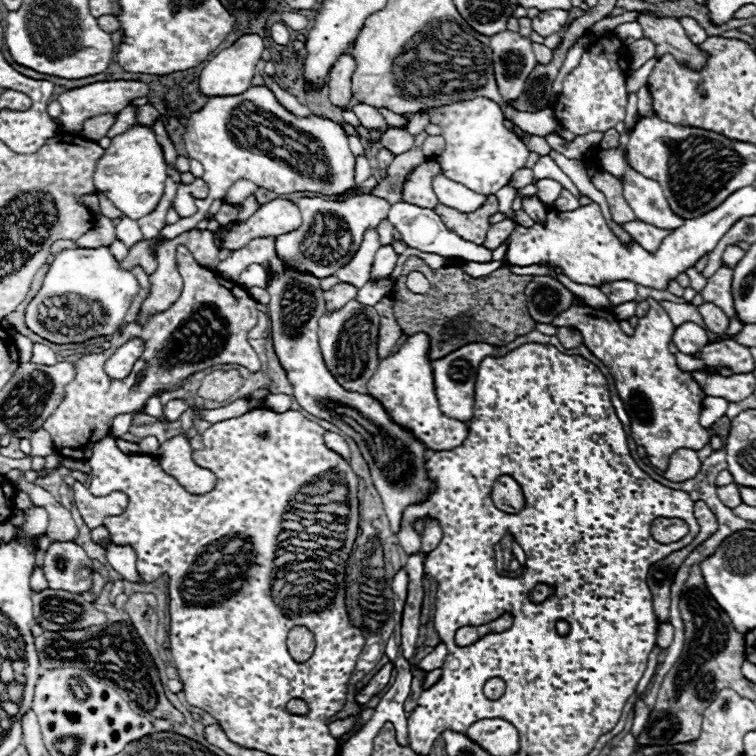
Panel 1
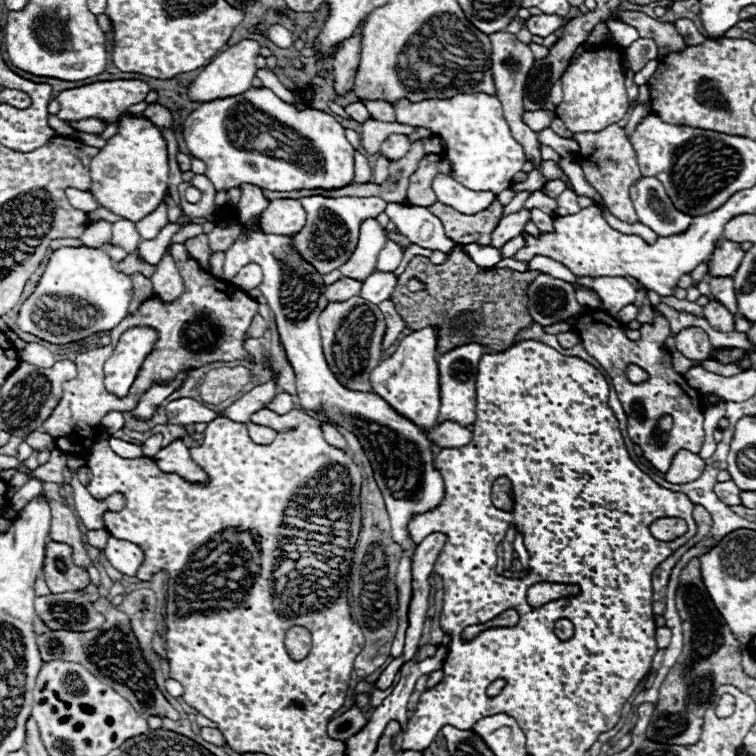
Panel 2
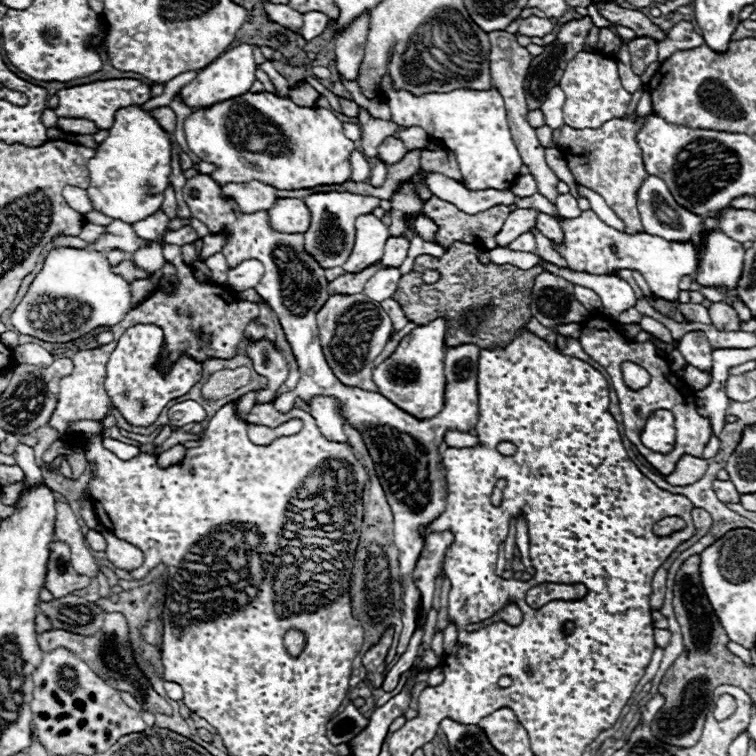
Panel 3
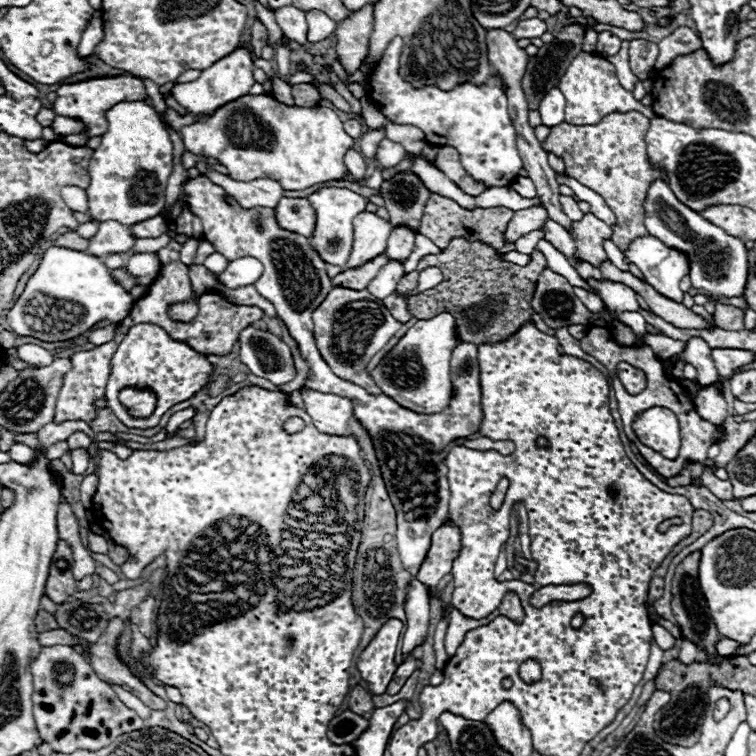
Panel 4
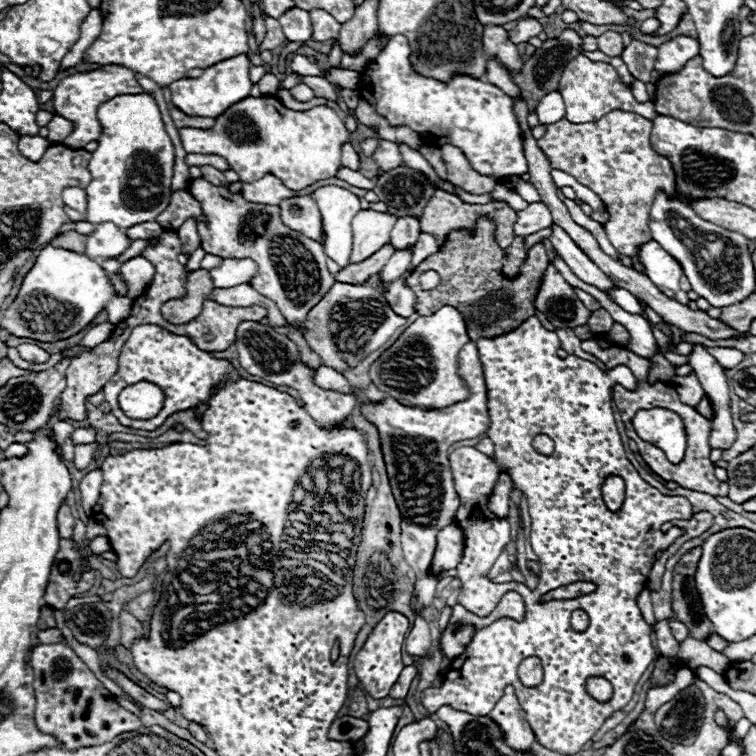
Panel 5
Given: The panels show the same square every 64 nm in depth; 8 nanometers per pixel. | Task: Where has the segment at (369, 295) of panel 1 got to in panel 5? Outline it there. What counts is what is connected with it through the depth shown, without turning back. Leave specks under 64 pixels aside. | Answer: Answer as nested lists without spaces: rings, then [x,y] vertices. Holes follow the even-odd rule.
[[[414,246],[406,248],[406,250],[398,250],[392,254],[392,258],[388,260],[388,264],[382,268],[382,282],[384,282],[384,288],[388,290],[388,286],[408,270],[408,264],[412,260],[412,252],[414,252]]]

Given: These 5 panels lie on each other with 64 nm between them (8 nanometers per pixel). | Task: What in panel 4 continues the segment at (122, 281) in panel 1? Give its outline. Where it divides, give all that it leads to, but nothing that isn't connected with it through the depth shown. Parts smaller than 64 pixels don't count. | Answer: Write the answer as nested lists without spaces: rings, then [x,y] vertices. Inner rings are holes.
[[[52,246],[44,252],[38,270],[28,278],[22,296],[8,312],[8,326],[20,336],[60,342],[86,332],[102,318],[118,324],[124,316],[128,316],[132,306],[134,298],[120,284],[116,284],[108,268],[96,256]]]

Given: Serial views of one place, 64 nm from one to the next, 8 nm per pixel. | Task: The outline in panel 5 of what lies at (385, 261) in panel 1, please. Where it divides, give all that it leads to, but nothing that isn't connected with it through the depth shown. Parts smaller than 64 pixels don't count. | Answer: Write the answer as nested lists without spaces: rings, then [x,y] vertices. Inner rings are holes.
[[[404,216],[404,218],[396,220],[390,240],[396,250],[402,250],[402,248],[414,244],[418,240],[418,236],[420,236],[420,220],[414,216]]]

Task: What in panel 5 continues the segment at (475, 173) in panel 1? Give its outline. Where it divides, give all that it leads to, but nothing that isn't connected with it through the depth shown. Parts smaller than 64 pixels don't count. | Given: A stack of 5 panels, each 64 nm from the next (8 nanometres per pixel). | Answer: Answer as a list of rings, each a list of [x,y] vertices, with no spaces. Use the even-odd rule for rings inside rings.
[[[402,34],[392,36],[392,40],[386,44],[386,48],[370,62],[370,66],[364,70],[362,80],[360,80],[360,96],[382,116],[386,118],[392,126],[408,126],[414,132],[418,132],[424,142],[436,145],[452,144],[462,148],[474,170],[480,174],[494,176],[496,180],[504,180],[510,174],[522,176],[528,172],[528,162],[524,156],[522,140],[520,140],[520,124],[514,114],[514,100],[506,96],[500,88],[496,88],[490,82],[484,82],[480,78],[472,78],[468,74],[454,74],[450,82],[440,82],[434,78],[420,76],[414,72],[410,64],[410,44],[408,38]]]

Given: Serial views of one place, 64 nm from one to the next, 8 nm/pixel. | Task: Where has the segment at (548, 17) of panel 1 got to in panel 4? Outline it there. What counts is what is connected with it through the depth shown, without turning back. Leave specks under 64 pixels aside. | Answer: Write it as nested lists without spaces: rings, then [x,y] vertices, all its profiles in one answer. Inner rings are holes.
[[[528,18],[528,20],[520,20],[518,28],[512,32],[512,36],[516,40],[520,38],[540,38],[546,32],[546,24],[540,18]]]

